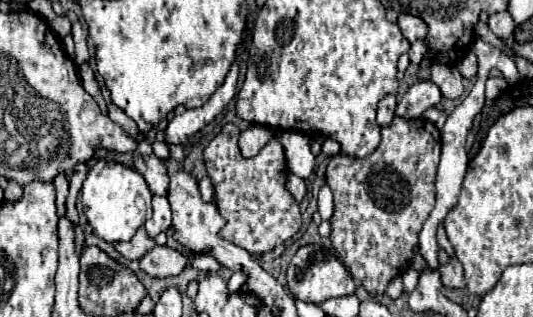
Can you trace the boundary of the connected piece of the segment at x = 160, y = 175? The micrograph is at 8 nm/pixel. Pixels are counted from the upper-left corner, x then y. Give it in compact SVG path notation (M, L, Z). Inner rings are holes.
M155 129L149 135L145 135L145 139L133 151L133 165L145 177L145 181L149 183L151 193L167 195L169 175L167 175L167 169L165 169L163 161L157 159L153 149L151 149L153 139L155 139Z

